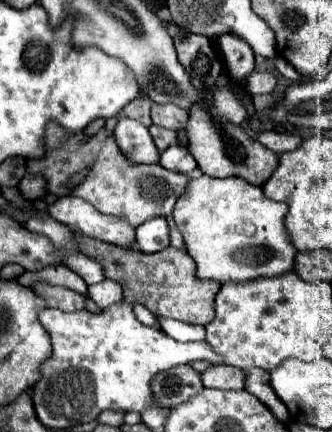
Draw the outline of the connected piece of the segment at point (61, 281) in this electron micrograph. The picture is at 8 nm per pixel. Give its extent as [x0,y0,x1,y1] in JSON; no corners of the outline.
[18,266,86,294]

